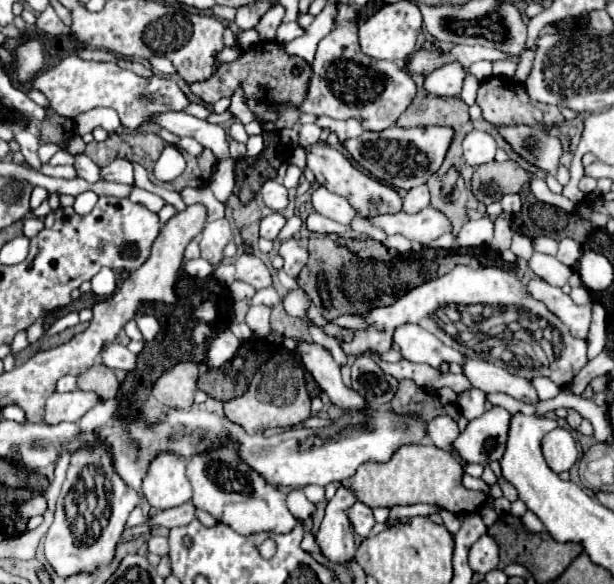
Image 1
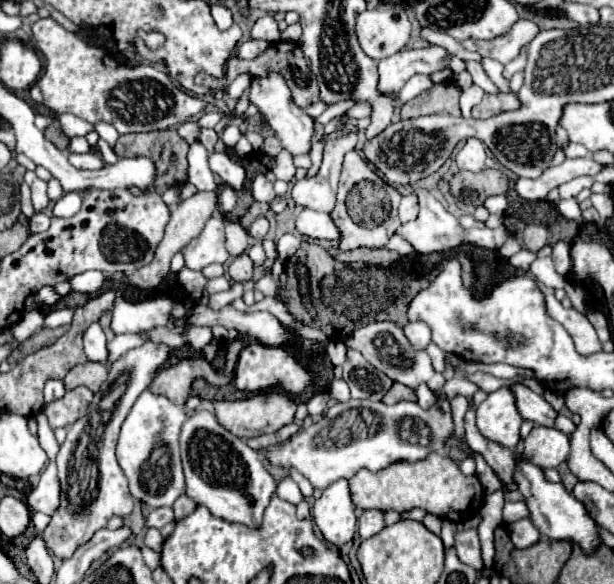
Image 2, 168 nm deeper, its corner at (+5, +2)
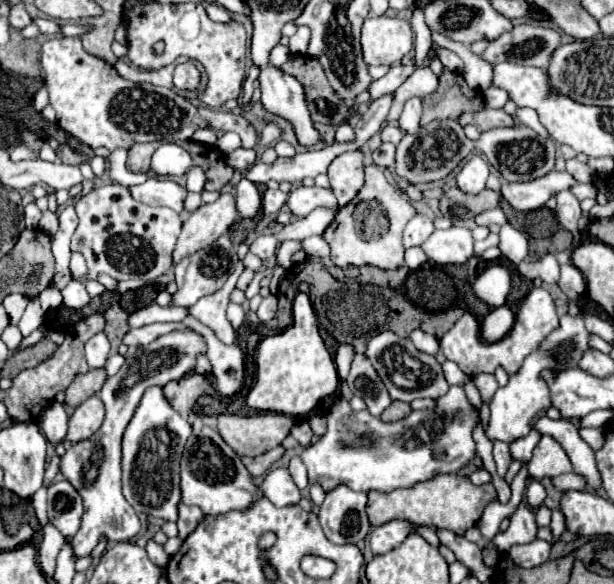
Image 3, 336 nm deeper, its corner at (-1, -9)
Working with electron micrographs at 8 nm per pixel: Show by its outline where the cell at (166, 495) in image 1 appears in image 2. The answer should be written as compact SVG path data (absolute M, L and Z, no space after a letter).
M144 390L122 424L116 450L118 462L128 476L132 496L152 508L172 506L174 500L186 492L186 480L178 450L178 436L184 420L186 414L180 406L172 404L166 396L156 396L150 390Z

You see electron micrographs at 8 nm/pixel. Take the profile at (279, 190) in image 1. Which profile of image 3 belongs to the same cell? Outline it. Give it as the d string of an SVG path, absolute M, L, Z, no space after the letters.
M266 189L264 195L262 195L262 211L264 213L278 213L284 207L286 197L288 195L284 195L280 189L276 189L276 191Z

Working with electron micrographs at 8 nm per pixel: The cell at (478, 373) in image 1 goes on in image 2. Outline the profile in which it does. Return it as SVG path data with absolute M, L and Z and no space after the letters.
M510 384L512 394L516 396L516 406L518 412L524 420L532 420L540 426L552 426L556 412L552 410L552 406L544 400L542 394L536 394L534 390L530 390L526 384Z

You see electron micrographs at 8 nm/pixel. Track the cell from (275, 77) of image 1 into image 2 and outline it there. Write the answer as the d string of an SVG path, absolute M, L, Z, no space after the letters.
M278 42L278 44L270 44L260 56L256 56L256 58L252 58L252 60L240 60L240 58L230 58L228 60L228 64L226 64L226 74L224 74L224 78L213 78L210 75L205 74L204 72L200 72L197 74L195 78L195 82L202 82L200 78L206 78L205 84L210 89L210 94L214 94L218 88L228 88L228 84L234 80L234 78L238 78L240 74L250 74L250 76L254 76L254 78L262 78L262 76L268 76L270 72L278 72L278 74L282 74L284 76L284 80L286 80L286 84L288 84L288 88L292 90L292 98L294 98L294 102L298 104L298 106L308 106L308 104L312 104L312 102L318 102L318 82L314 80L314 74L310 72L310 68L308 68L308 64L306 64L306 58L304 58L304 54L302 54L302 50L300 50L300 46L298 44L294 44L294 42Z

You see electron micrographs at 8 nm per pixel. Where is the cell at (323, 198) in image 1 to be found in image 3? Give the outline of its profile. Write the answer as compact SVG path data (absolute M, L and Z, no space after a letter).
M304 185L294 187L288 193L288 201L286 201L286 207L296 217L306 217L316 207L336 207L336 205L338 205L338 201L330 189L304 187Z

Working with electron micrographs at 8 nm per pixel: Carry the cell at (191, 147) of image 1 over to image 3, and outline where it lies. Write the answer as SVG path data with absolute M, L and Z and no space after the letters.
M192 167L186 173L186 189L196 191L196 193L204 189L204 171L200 171L200 167Z

